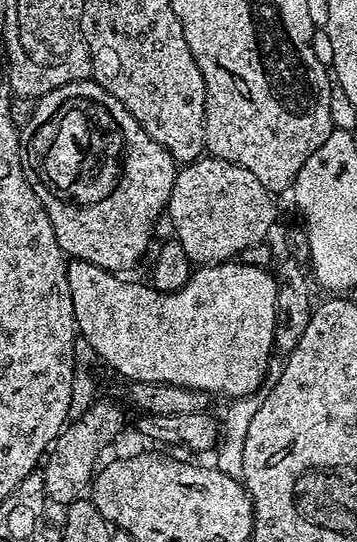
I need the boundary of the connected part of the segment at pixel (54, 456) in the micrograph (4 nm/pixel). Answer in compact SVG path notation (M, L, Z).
M103 397L96 398L89 409L85 409L85 413L74 416L51 444L41 467L43 492L48 500L52 504L68 505L80 498L90 488L93 476L100 466L99 454L106 449L107 442L117 438L122 431L122 409Z

